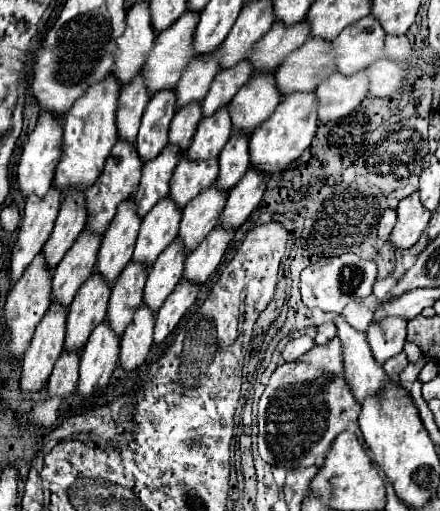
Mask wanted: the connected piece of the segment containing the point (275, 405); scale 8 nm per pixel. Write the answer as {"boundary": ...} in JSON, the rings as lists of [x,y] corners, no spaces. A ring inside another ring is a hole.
{"boundary":[[[335,337],[325,345],[315,345],[301,359],[293,363],[283,363],[275,369],[265,393],[259,399],[259,455],[263,457],[263,461],[287,469],[301,469],[321,463],[327,451],[331,449],[335,437],[345,431],[349,421],[357,419],[361,405],[355,401],[353,393],[349,391],[351,387],[345,381],[341,355],[343,347],[339,337]]]}

